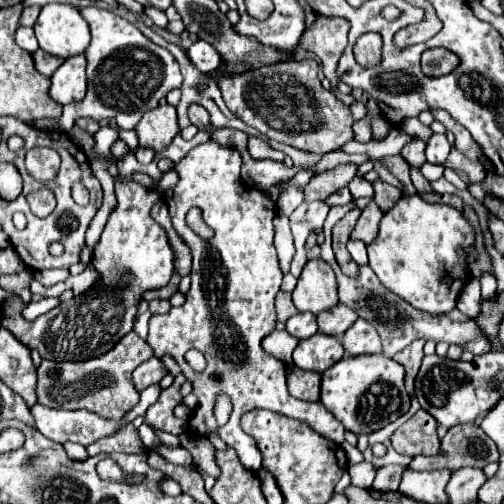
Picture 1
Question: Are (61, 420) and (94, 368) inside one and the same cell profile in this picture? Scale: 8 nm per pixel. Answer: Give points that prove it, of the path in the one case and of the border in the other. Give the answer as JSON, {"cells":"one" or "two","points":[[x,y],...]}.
{"cells":"two","points":[[37,404],[62,410],[82,409],[95,412],[103,419],[125,420]]}

